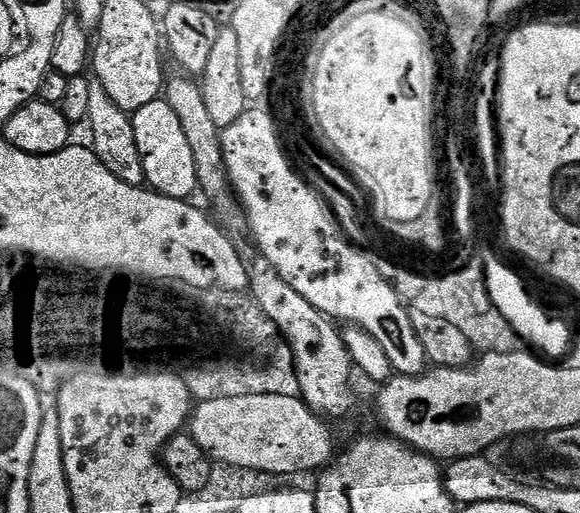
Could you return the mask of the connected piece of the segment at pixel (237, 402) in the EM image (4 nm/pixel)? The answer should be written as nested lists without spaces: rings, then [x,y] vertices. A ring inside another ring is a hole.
[[[234,395],[229,399],[199,403],[190,415],[190,435],[204,449],[209,459],[218,460],[220,462],[217,463],[225,467],[243,472],[261,470],[264,474],[296,474],[299,470],[319,471],[332,461],[332,430],[327,424],[301,397]]]

